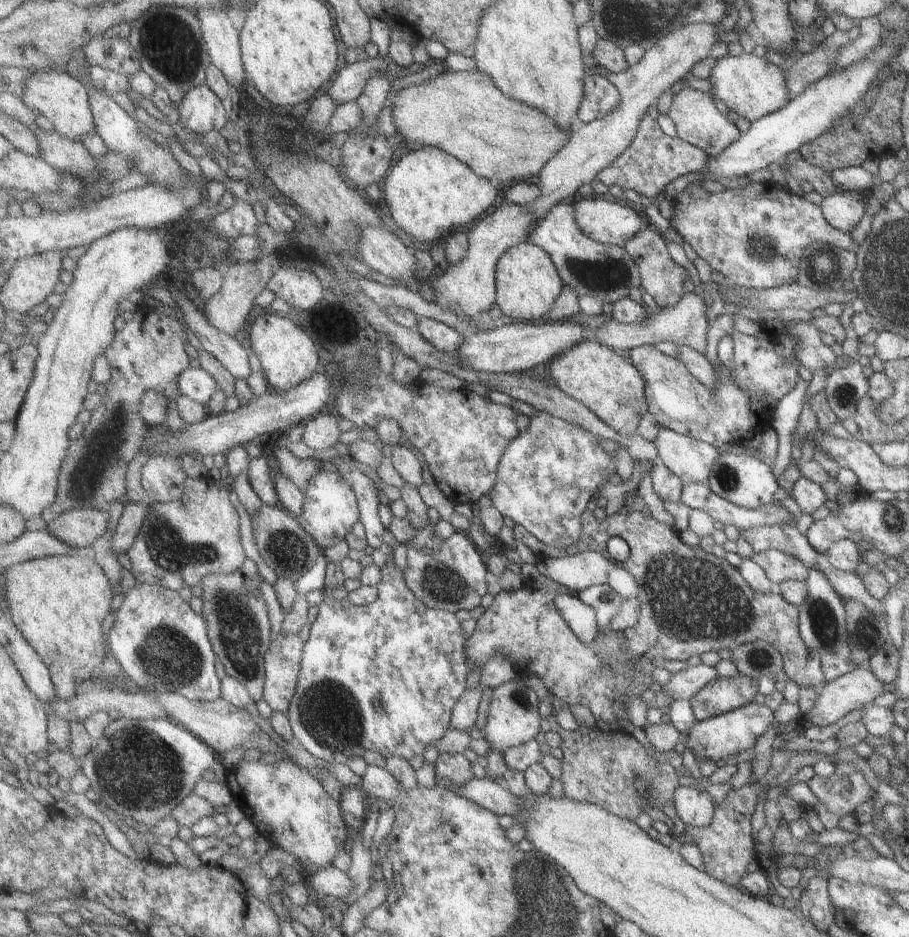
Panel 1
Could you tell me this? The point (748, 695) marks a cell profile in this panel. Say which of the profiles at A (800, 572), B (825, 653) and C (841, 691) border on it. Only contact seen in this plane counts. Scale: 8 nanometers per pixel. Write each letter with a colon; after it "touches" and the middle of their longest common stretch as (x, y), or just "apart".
A: apart
B: apart
C: apart

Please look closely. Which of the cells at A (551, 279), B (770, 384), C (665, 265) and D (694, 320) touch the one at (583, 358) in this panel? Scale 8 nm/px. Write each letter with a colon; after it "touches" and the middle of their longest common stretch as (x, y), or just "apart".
A: apart
B: touches (645, 386)
C: apart
D: touches (603, 343)

